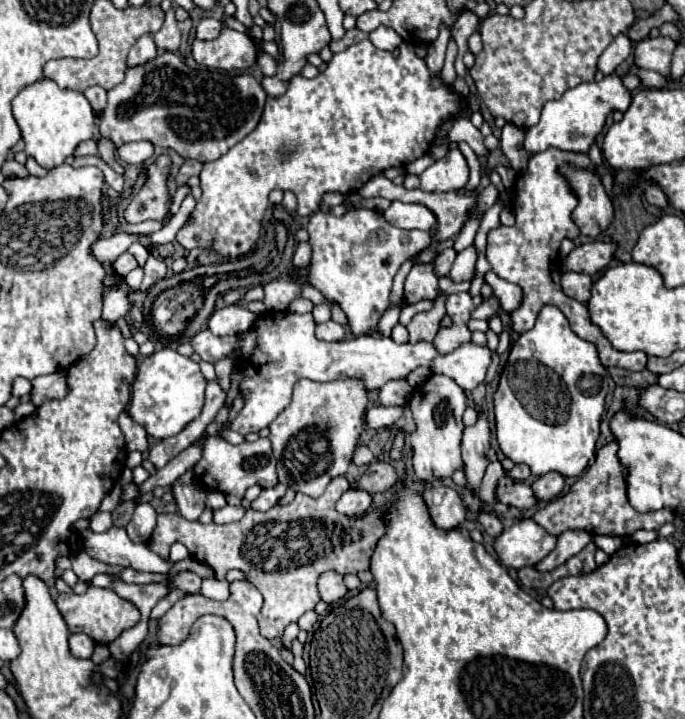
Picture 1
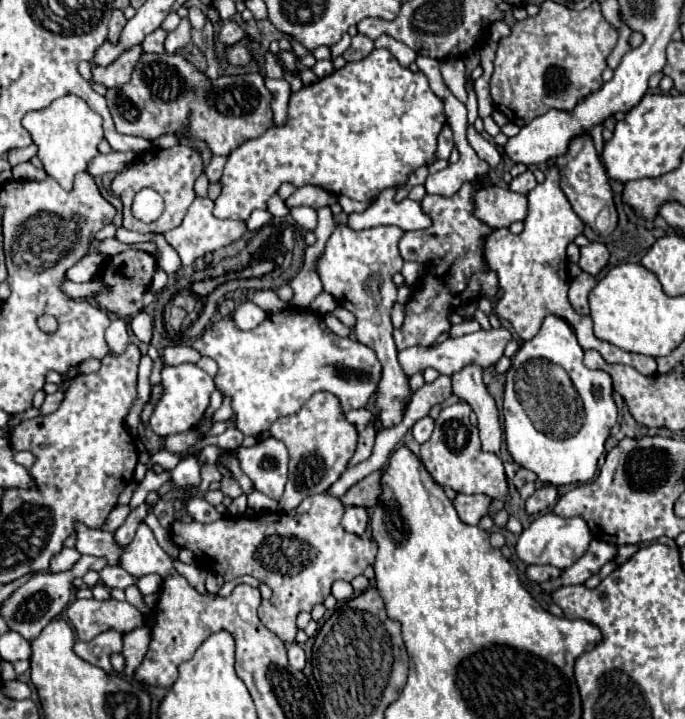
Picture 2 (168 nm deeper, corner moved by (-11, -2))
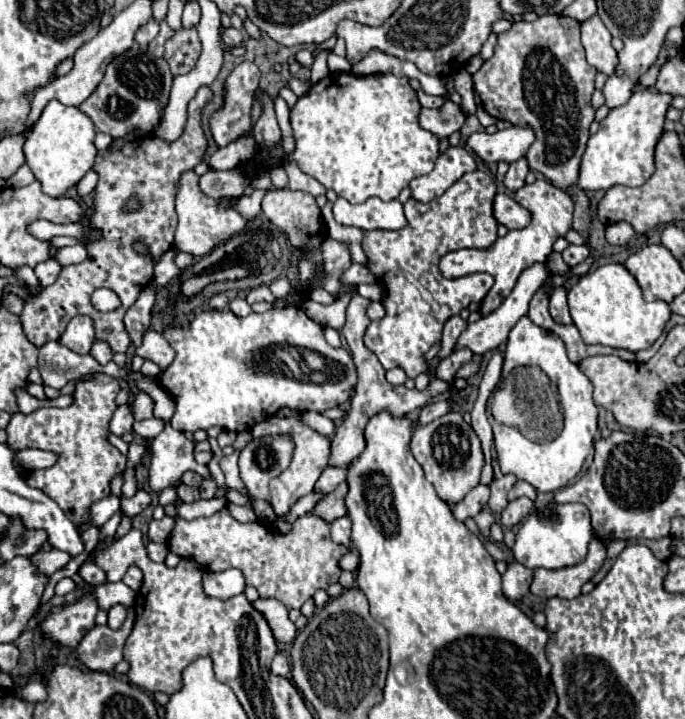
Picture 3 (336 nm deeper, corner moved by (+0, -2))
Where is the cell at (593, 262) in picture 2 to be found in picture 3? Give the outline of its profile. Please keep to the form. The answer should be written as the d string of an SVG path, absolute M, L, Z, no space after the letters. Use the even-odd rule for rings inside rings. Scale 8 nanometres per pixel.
M569 245L561 255L569 267L575 267L589 257L589 249L587 245Z

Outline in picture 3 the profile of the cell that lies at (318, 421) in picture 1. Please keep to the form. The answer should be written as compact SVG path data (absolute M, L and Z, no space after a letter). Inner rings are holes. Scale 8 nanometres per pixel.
M293 411L289 417L273 415L273 417L269 417L267 421L259 423L257 427L253 427L251 433L253 433L253 437L287 435L287 437L291 437L291 441L293 441L293 445L295 445L291 465L289 465L277 479L273 479L273 483L269 485L273 511L281 517L281 515L285 515L285 513L291 509L291 505L293 505L299 497L303 497L303 495L307 495L307 493L313 491L313 487L315 487L315 483L317 483L321 471L329 465L329 437L325 437L325 435L317 433L315 429L307 427L307 425L303 423L303 419L301 419L301 413L295 413L295 411Z

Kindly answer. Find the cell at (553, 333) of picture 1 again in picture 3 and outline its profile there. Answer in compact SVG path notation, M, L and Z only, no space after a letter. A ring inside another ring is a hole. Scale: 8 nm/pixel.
M521 317L509 333L507 349L503 355L501 379L505 379L519 365L537 367L537 371L545 371L545 375L549 375L549 383L553 383L553 387L557 387L557 395L561 395L561 411L565 411L565 427L561 427L561 435L557 435L553 443L529 443L529 439L525 439L519 431L513 431L513 427L497 423L493 415L489 415L497 459L501 463L503 473L513 473L517 479L531 483L537 491L543 493L555 491L559 487L565 487L571 479L579 475L587 455L593 451L593 437L597 433L597 417L599 417L597 405L593 403L593 383L589 383L589 377L581 373L573 361L569 361L561 339L537 327L527 317Z

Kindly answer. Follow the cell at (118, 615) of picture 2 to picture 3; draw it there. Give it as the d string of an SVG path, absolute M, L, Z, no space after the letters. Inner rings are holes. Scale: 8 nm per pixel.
M113 605L109 609L109 621L107 621L107 625L113 627L113 629L121 629L125 617L127 617L127 609L123 605Z

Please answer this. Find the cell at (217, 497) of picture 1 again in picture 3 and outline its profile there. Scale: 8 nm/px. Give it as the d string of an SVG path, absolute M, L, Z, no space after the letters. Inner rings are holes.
M179 485L177 493L179 493L179 499L185 501L185 503L193 503L193 501L199 501L201 499L199 497L199 489L189 487L189 485Z

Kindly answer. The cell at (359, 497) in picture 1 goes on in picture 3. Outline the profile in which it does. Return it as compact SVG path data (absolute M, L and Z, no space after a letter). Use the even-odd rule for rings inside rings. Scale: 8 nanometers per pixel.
M345 515L345 517L339 517L331 523L331 539L335 543L341 543L341 545L349 545L349 537L351 537L351 519Z

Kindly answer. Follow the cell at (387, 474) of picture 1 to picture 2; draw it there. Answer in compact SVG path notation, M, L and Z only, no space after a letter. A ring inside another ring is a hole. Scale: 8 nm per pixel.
M380 471L364 477L360 483L350 487L340 501L344 507L372 509L376 505L376 495L380 495Z

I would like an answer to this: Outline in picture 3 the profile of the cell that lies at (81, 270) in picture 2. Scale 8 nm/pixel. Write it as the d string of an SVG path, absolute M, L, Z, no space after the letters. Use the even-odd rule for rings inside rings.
M51 257L45 263L39 263L37 265L37 277L41 281L41 287L49 287L51 283L55 283L57 281L57 275L61 273L61 269L63 267L61 267L61 263L55 257Z

